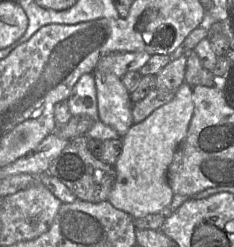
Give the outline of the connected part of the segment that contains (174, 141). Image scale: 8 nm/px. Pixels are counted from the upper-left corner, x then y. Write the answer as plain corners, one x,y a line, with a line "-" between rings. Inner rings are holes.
184,82
174,98
154,110
143,122
133,124
123,137
123,147
114,168
116,177
108,201
134,219
160,213
172,202
174,193
167,173
173,156
185,139
194,113
193,87

